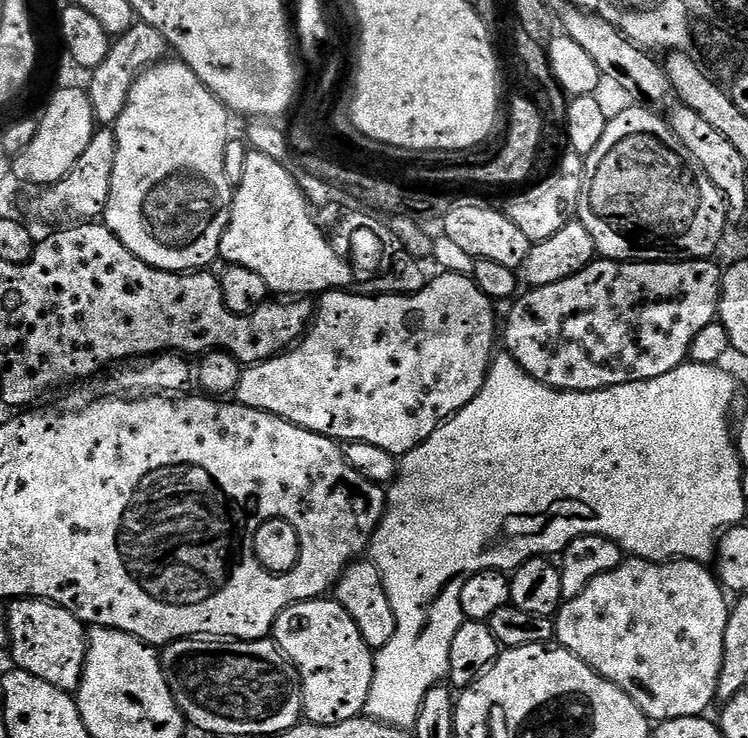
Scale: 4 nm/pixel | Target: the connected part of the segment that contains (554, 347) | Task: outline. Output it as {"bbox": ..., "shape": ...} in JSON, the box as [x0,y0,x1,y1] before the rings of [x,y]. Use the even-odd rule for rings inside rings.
{"bbox":[502,258,722,392],"shape":[[[597,258],[587,264],[578,274],[570,278],[562,278],[562,282],[554,282],[554,286],[542,286],[525,291],[525,296],[511,305],[508,312],[508,325],[502,328],[502,344],[506,347],[507,355],[513,356],[538,382],[542,382],[551,388],[557,388],[559,392],[593,392],[619,384],[630,382],[642,382],[650,378],[658,378],[662,374],[670,374],[679,364],[689,359],[688,351],[694,342],[695,336],[710,326],[716,319],[720,310],[720,282],[722,279],[721,265],[716,265],[715,259],[706,260],[678,260],[675,262],[629,262],[627,260],[605,260]]]}

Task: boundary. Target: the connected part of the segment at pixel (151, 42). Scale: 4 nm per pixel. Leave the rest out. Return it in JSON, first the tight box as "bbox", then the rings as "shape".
{"bbox":[86,22,168,126],"shape":[[[143,22],[133,23],[130,30],[117,37],[111,46],[102,66],[91,69],[92,81],[86,84],[90,98],[90,106],[94,110],[97,125],[112,126],[122,114],[126,106],[126,98],[130,98],[130,86],[134,86],[137,76],[145,68],[160,63],[167,57],[168,43],[160,32]]]}

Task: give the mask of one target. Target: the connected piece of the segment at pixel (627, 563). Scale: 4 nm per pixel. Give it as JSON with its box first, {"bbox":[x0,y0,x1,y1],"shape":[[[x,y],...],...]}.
{"bbox":[554,558,730,722],"shape":[[[625,558],[614,570],[594,578],[594,582],[590,582],[590,586],[586,586],[586,590],[582,590],[582,594],[578,594],[578,598],[565,600],[560,605],[560,611],[554,617],[556,621],[555,643],[566,649],[570,654],[574,654],[582,662],[586,662],[586,666],[593,668],[603,680],[614,682],[614,686],[621,688],[643,710],[649,721],[659,722],[670,718],[705,715],[709,711],[707,708],[716,700],[718,674],[722,670],[722,638],[726,638],[726,622],[730,611],[730,600],[727,600],[729,597],[719,579],[709,569],[708,573],[704,568],[707,567],[699,560],[659,561]]]}

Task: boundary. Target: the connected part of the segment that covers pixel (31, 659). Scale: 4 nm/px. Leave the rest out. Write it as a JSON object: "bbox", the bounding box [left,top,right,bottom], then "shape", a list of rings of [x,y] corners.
{"bbox":[7,598,88,693],"shape":[[[21,598],[7,605],[8,642],[12,648],[12,660],[21,672],[34,674],[42,682],[50,682],[58,690],[75,693],[82,682],[84,663],[88,653],[88,632],[86,625],[70,610],[49,600]]]}

